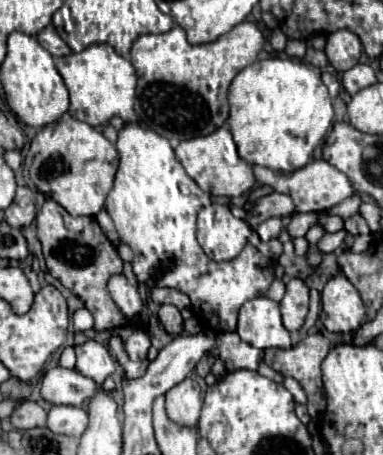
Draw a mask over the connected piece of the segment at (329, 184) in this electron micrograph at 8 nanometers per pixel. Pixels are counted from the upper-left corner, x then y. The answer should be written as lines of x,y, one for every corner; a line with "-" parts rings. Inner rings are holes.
314,159
306,167
302,167
298,171
292,171
290,175
282,175
282,173
276,173
276,171
272,171
268,167
254,165
254,175
256,175
256,181
260,181
262,185
270,185
270,187
274,187
274,191
290,195
292,201
294,201
296,213
328,211
330,207
334,207
334,205
338,205
344,199
354,195
352,181
340,169
336,169
334,165
326,163
324,159

